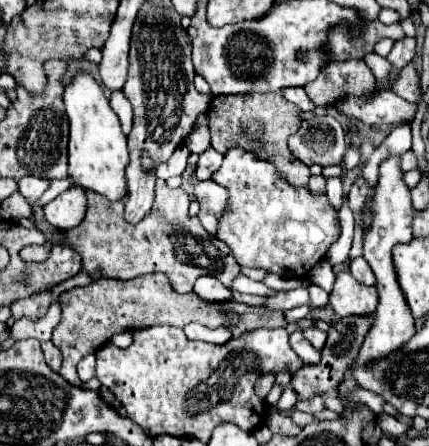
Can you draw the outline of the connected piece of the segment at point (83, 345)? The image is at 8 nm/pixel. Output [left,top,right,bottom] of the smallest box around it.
[51,273,287,385]

